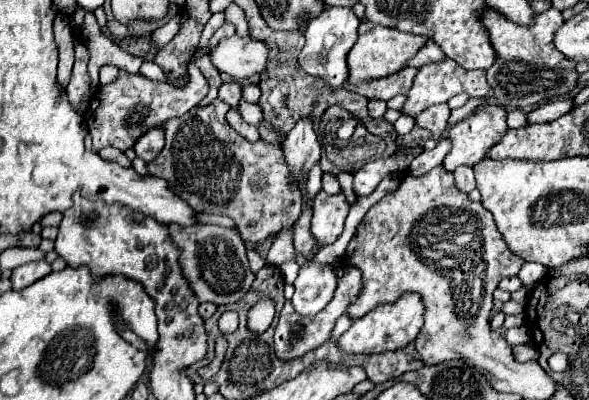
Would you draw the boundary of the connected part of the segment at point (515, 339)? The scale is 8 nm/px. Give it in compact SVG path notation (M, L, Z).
M511 327L511 329L507 329L505 339L509 345L515 347L515 345L523 345L525 341L529 341L529 333L525 327Z

